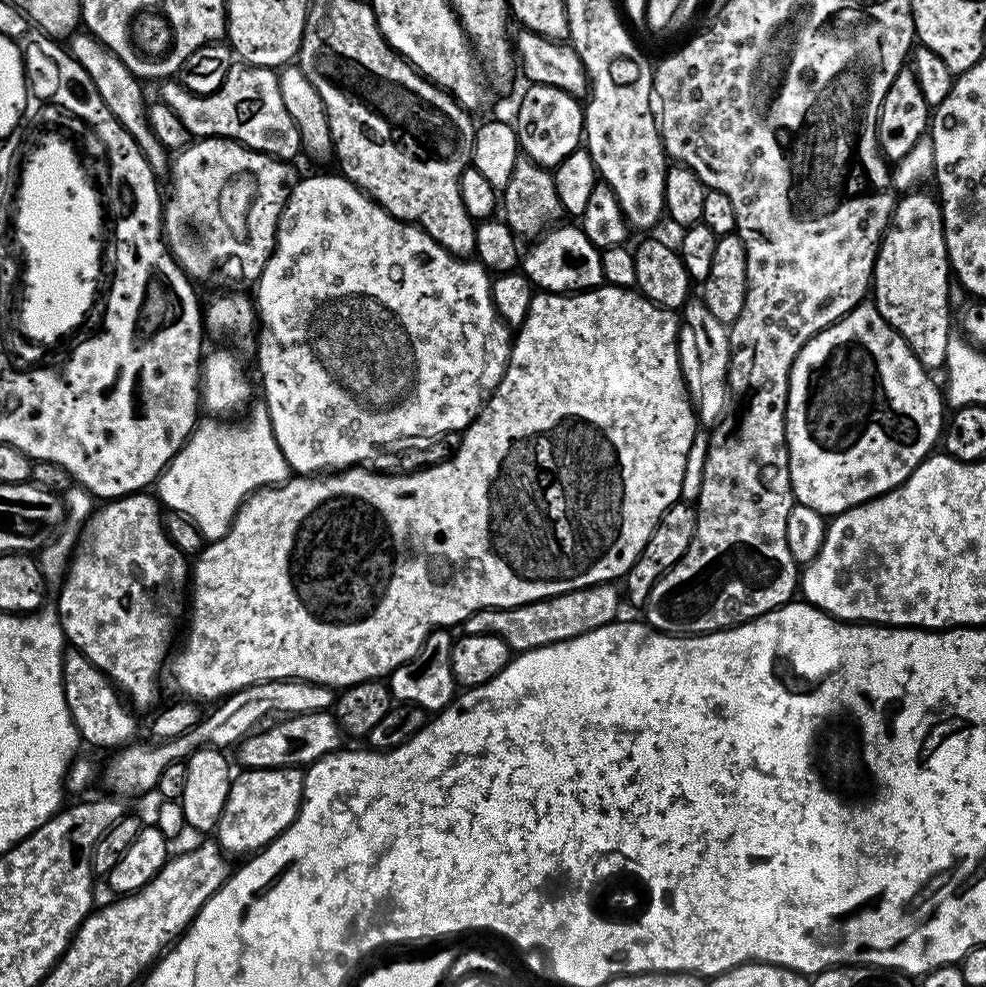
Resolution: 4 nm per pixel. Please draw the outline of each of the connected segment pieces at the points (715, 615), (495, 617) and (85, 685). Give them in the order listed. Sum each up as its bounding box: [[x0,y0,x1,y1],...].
[[642,482,798,636],[466,584,617,650],[62,651,136,749]]

